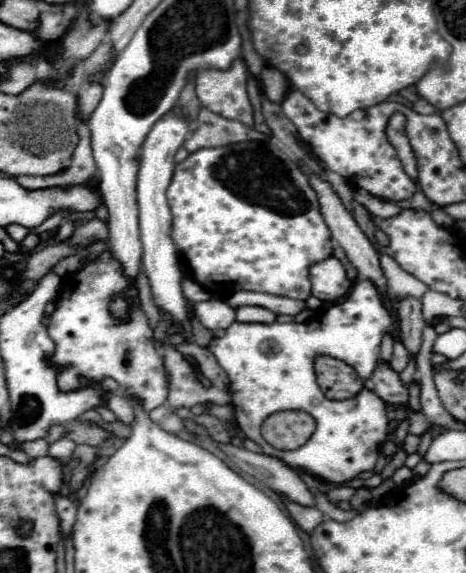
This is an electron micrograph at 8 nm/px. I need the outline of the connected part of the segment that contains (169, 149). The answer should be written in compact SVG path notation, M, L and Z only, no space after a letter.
M173 107L169 113L165 113L151 133L147 135L147 141L141 149L141 167L137 173L137 203L139 203L139 229L141 229L141 243L143 243L143 269L147 269L147 277L153 291L153 301L161 311L171 313L173 321L181 323L185 333L191 333L185 297L181 291L181 269L177 259L175 243L171 241L171 211L167 205L167 185L171 183L173 169L175 169L175 153L183 145L191 131L189 117L179 109Z

